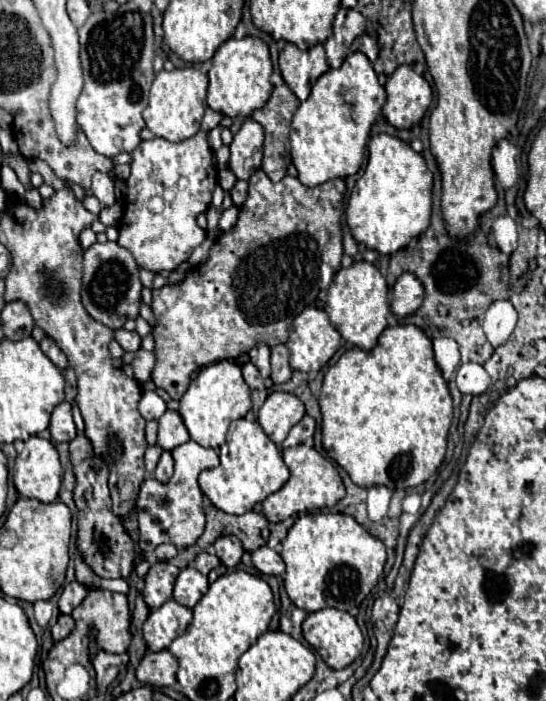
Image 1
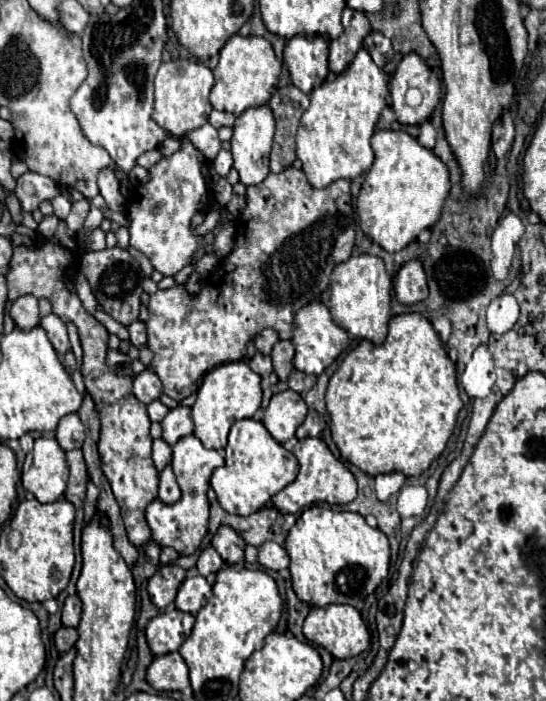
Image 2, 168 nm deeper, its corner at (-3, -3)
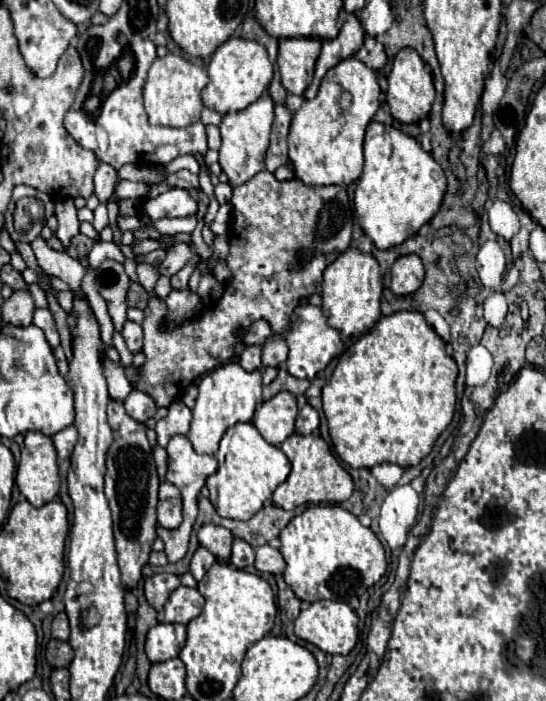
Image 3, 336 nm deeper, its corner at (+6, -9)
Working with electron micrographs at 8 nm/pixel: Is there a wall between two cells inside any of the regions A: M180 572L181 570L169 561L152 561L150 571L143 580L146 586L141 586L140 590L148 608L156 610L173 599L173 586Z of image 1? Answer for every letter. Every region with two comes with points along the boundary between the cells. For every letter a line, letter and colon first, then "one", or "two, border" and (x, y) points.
A: one

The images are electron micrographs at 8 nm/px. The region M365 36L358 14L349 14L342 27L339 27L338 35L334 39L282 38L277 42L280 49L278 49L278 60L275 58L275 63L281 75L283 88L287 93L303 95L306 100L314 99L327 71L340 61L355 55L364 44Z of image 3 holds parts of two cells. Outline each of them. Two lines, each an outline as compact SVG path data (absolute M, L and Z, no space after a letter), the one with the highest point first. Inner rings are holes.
M349 14L334 39L321 40L321 52L316 61L312 83L303 93L306 100L316 97L322 79L329 69L355 55L364 44L365 36L358 14Z
M305 37L282 38L277 42L277 45L280 45L280 49L278 49L278 60L275 58L275 63L281 75L283 88L287 93L303 95L312 83L316 61L321 52L321 40Z

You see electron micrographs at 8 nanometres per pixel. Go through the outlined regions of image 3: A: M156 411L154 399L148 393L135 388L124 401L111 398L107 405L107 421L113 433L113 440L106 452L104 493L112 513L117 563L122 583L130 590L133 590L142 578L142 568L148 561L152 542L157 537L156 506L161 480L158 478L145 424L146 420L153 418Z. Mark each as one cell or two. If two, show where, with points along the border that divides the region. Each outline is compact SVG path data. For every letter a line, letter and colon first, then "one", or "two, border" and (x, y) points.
A: two, border (123, 401), (125, 410), (131, 416), (144, 423)

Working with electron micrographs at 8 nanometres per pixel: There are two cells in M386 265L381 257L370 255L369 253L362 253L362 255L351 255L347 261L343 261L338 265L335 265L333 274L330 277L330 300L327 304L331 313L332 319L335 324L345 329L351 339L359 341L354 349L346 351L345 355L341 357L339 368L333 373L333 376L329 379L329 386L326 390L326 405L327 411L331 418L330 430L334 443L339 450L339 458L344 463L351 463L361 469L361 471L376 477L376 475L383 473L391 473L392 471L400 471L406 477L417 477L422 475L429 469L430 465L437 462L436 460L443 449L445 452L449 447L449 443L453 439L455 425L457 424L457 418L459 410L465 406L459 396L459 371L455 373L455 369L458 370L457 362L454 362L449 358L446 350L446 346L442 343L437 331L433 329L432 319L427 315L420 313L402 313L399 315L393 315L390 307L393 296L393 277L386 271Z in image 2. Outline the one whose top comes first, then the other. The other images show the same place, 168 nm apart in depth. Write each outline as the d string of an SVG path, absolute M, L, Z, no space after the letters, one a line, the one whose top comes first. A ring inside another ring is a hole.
M362 253L351 255L347 261L335 265L330 277L330 300L327 304L335 324L345 329L351 339L367 340L381 345L387 337L392 318L390 303L393 296L393 277L386 271L381 257Z
M402 313L399 315L393 315L389 321L387 337L381 345L374 345L371 341L360 340L359 345L354 349L346 351L345 355L341 357L339 368L333 373L333 376L329 379L329 386L326 390L326 405L327 411L331 418L330 430L334 443L339 450L339 458L344 463L351 463L361 469L361 471L376 477L376 475L383 473L391 473L392 471L400 471L406 477L417 477L422 475L429 469L430 465L437 462L436 460L443 449L445 452L449 447L449 443L453 439L455 425L457 424L457 418L459 410L465 406L459 396L459 371L455 373L455 369L458 370L457 362L454 362L449 358L446 350L446 346L442 343L437 331L433 329L432 319L427 315L420 313Z

